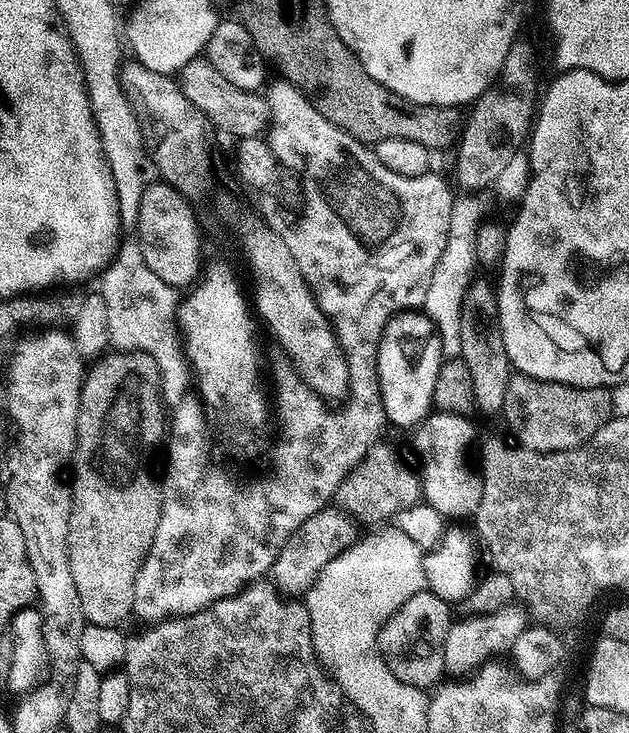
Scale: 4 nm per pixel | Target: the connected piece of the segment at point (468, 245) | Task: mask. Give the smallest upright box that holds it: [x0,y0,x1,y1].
[423,194,481,358]

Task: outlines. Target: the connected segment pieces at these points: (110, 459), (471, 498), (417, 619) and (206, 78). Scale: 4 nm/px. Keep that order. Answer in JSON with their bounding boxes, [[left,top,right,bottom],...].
[[68,350,166,628],[412,412,483,520],[380,590,454,690],[178,58,270,138]]

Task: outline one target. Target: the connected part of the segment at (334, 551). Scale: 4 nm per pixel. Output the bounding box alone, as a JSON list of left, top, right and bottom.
[270,506,358,598]

